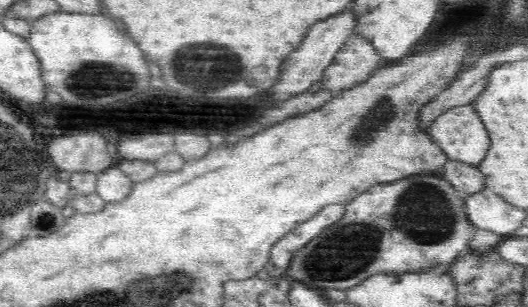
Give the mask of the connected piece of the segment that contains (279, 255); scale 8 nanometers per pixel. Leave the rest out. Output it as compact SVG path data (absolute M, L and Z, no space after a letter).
M334 204L334 206L326 206L324 210L320 210L320 212L318 212L314 218L310 218L308 222L298 224L298 226L295 226L290 232L282 235L270 247L270 261L279 269L285 270L297 250L300 250L317 234L323 233L324 229L342 218L342 214L344 213L344 206L342 206L342 204Z

